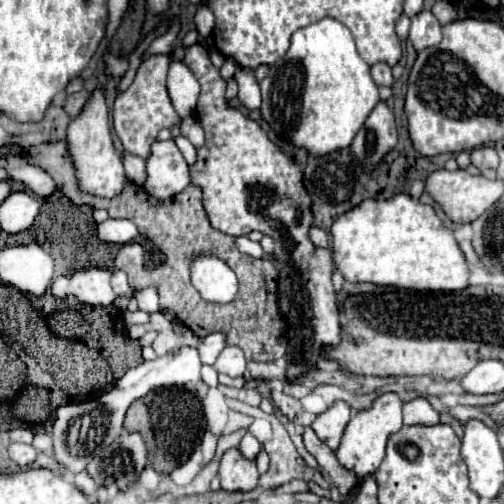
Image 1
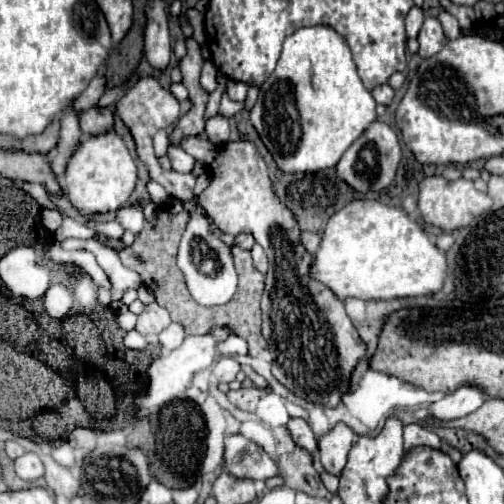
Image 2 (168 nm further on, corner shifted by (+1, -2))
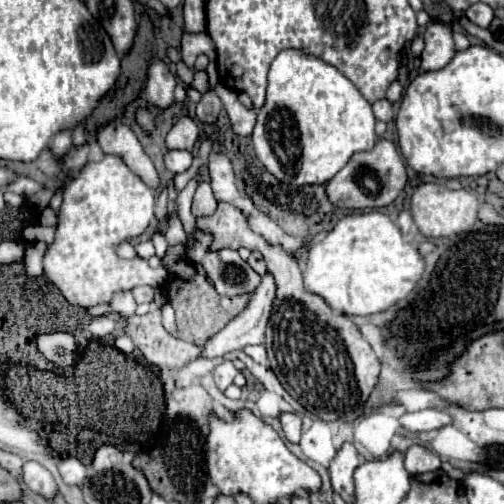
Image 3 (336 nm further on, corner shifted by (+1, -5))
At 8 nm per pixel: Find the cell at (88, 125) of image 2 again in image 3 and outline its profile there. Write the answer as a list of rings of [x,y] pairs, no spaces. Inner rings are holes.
[[[108,122],[106,126],[98,128],[96,142],[104,154],[120,156],[130,166],[130,170],[136,172],[150,188],[160,186],[160,178],[152,160],[146,156],[136,134],[128,126],[118,124],[116,128],[116,122]]]

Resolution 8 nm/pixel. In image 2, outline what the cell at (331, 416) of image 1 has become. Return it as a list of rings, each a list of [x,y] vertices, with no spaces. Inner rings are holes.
[[[338,423],[328,435],[324,435],[320,439],[320,443],[318,443],[320,463],[330,475],[336,475],[336,477],[342,475],[350,445],[354,445],[354,437],[356,435],[348,425]]]

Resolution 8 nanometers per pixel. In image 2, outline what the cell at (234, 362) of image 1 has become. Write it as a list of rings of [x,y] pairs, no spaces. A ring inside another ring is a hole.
[[[222,357],[222,359],[214,365],[212,375],[216,377],[218,383],[230,383],[230,381],[236,379],[238,371],[240,371],[240,363],[238,363],[236,359],[232,359],[232,357]]]

